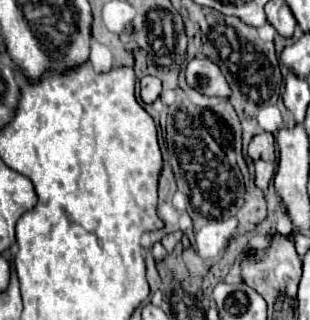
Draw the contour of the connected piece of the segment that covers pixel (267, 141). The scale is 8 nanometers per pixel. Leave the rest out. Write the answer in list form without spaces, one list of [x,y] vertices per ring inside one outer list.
[[[259,133],[249,143],[249,157],[253,161],[275,161],[275,137],[271,133]]]

